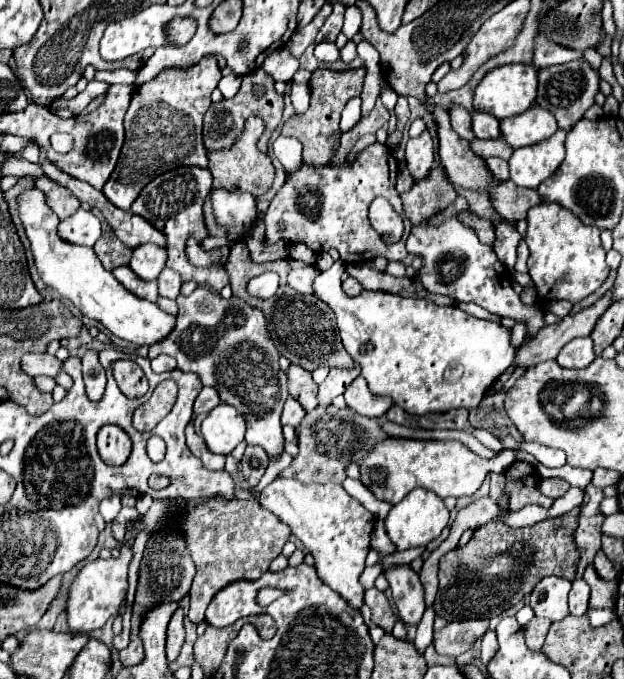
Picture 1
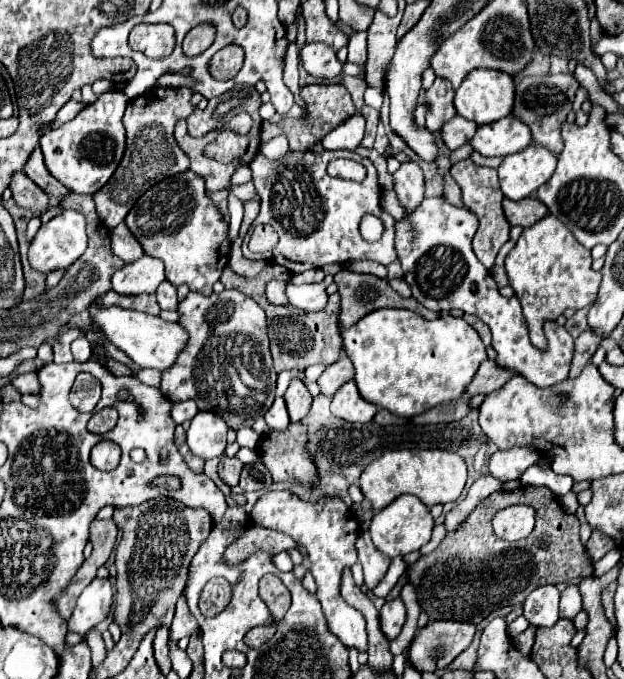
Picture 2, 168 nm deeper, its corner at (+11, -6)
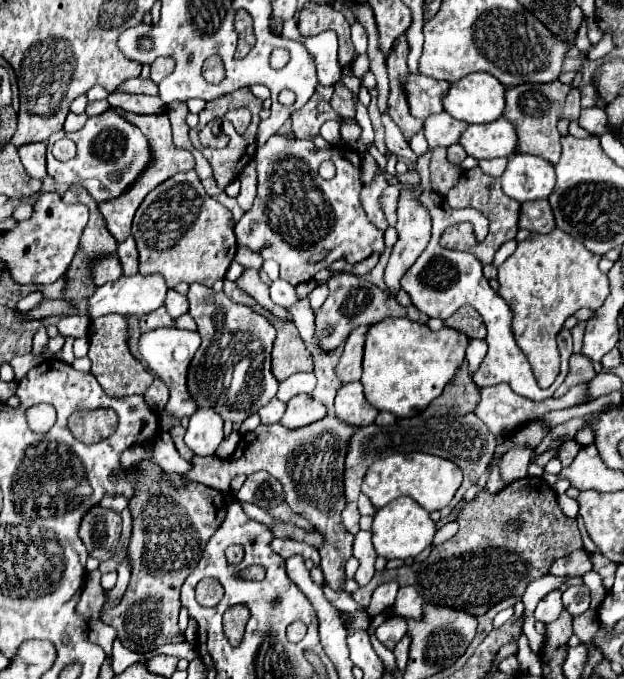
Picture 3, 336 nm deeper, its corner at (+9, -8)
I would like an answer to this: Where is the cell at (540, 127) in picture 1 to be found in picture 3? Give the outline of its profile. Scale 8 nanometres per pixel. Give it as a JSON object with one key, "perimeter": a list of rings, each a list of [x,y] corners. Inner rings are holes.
{"perimeter":[[[505,117],[487,125],[469,125],[459,137],[465,153],[475,159],[495,159],[511,157],[517,147],[515,127],[505,121]]]}

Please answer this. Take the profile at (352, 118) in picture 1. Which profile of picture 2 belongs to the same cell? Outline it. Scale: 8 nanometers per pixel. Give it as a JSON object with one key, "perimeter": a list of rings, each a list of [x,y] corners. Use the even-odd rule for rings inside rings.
{"perimeter":[[[355,113],[345,123],[341,123],[331,133],[327,133],[321,139],[321,143],[329,151],[335,151],[335,149],[355,151],[355,147],[361,143],[363,133],[365,133],[365,119],[361,113]]]}

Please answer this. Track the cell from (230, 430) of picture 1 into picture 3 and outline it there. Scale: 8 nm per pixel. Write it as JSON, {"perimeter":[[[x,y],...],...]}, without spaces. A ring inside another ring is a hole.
{"perimeter":[[[197,409],[189,417],[185,443],[195,455],[213,455],[223,441],[223,419],[213,409]]]}

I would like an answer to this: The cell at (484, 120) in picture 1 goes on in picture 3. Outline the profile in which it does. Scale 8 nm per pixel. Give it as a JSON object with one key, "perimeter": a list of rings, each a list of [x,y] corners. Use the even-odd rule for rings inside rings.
{"perimeter":[[[445,111],[427,117],[427,121],[423,123],[423,131],[425,131],[425,139],[429,147],[449,147],[457,143],[465,127],[467,125],[463,121],[453,119]]]}

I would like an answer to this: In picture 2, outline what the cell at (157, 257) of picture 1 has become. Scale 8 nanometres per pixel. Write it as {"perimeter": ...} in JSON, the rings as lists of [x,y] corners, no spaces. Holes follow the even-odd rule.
{"perimeter":[[[149,255],[125,265],[113,277],[113,289],[121,295],[141,295],[141,293],[155,293],[157,285],[165,279],[163,263]]]}

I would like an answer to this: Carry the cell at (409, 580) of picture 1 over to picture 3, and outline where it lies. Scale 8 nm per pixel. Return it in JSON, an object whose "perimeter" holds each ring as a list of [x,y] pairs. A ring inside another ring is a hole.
{"perimeter":[[[391,617],[385,623],[379,625],[375,637],[387,647],[387,649],[395,649],[395,645],[401,641],[401,637],[407,633],[407,621],[403,617]]]}

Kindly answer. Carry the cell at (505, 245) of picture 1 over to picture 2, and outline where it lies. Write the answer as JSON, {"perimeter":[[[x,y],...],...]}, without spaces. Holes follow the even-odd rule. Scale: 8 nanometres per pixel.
{"perimeter":[[[465,159],[461,163],[455,163],[451,165],[451,177],[459,183],[461,187],[461,193],[463,193],[463,203],[465,207],[469,207],[469,211],[473,211],[479,219],[479,229],[473,237],[473,251],[477,255],[477,259],[487,267],[491,269],[493,263],[495,263],[495,257],[501,249],[501,245],[509,239],[509,229],[511,225],[507,223],[505,215],[503,215],[503,209],[501,209],[501,199],[503,199],[503,193],[499,189],[499,179],[497,179],[497,169],[491,169],[491,167],[481,167],[481,165],[475,165],[473,161]]]}

